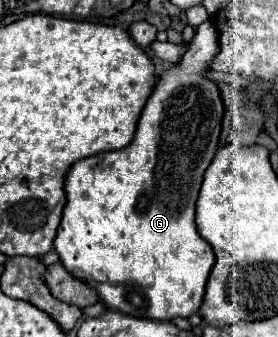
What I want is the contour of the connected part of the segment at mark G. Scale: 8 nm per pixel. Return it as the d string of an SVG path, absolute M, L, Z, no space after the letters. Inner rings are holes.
M205 20L189 42L185 56L167 68L147 98L129 146L83 158L65 174L65 208L53 242L61 264L83 282L91 284L107 308L149 320L187 318L201 306L207 276L215 264L213 248L201 238L195 224L195 204L203 172L211 164L225 104L215 80L207 78L209 64L219 52L217 28Z

